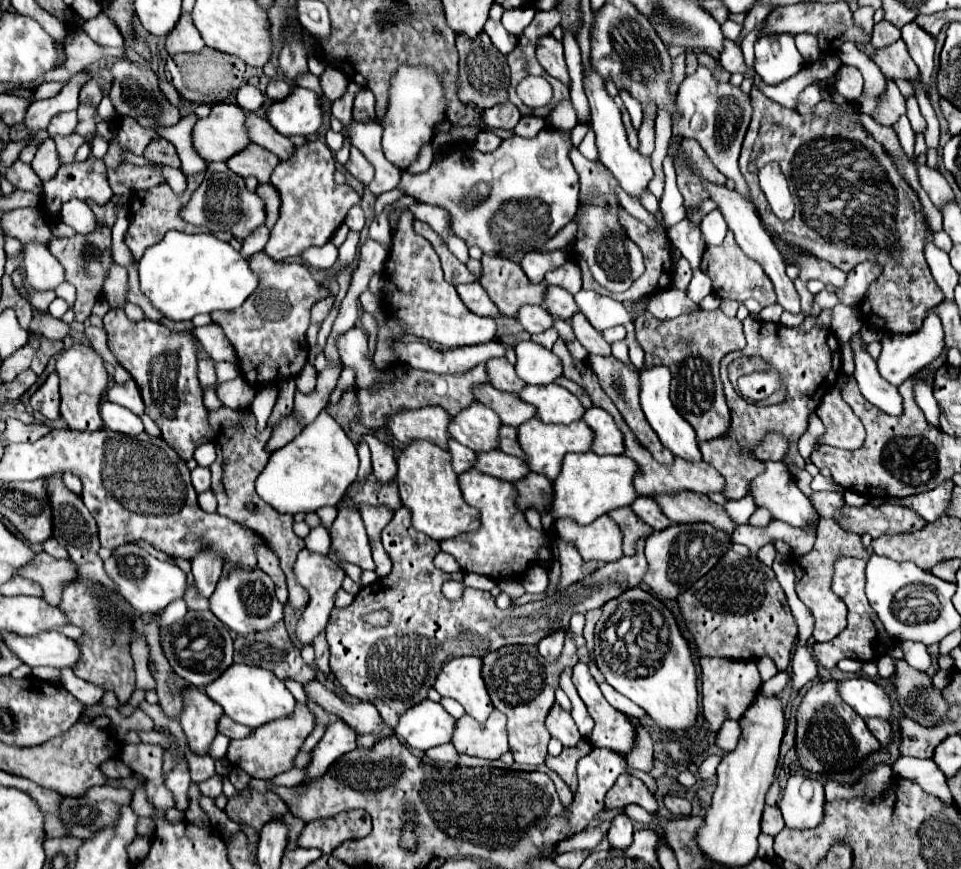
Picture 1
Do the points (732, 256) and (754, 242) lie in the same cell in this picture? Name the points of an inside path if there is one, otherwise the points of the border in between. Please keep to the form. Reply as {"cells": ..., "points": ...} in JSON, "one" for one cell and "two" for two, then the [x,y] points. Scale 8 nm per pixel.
{"cells":"two","points":[[729,231],[733,232],[736,242],[744,251],[744,254],[756,260],[770,277],[777,294],[777,302]]}

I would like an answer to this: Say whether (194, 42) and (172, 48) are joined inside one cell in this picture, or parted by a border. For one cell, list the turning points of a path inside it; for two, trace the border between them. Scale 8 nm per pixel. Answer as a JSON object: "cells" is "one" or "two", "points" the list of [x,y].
{"cells":"one","points":[[183,46]]}

